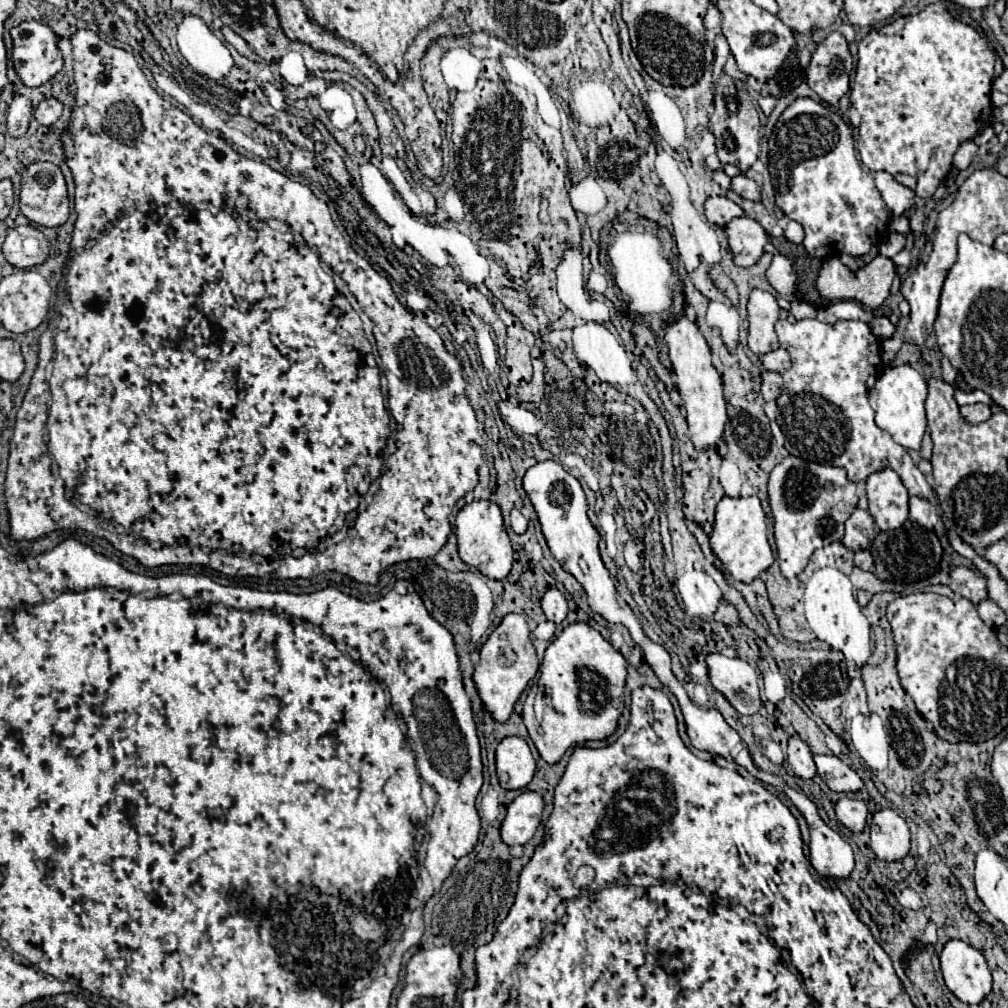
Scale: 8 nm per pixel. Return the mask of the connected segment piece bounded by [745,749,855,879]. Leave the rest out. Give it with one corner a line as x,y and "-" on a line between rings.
745,749
745,769
747,769
753,777
761,779
763,783
769,783
769,785
777,787
779,791
783,791
783,793
787,795
787,799
801,811
801,815
805,817
805,821
807,821
807,825
809,825
809,833
811,833
811,841
809,841
809,851
811,851
811,855
809,855
809,861
811,861
813,869
815,869
821,877
827,877
827,879
849,879
849,875
851,875
851,871
853,871
853,867
855,867
853,849
851,849
851,845
849,845
847,841
843,841
843,839
839,837
839,833
835,833
831,827
827,827
827,825
823,823
823,819
821,819
819,813
817,813
815,803
809,801
805,795
793,791
783,779
771,775
771,773
763,773
759,767
755,767
755,763
753,763
751,755
747,753
747,749

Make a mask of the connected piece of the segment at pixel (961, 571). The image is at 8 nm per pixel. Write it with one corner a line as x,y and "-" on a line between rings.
955,567
951,571
951,583
949,583
951,591
969,599
971,603
979,603
983,599
987,599
987,583
985,577
977,575
975,571
967,569
967,567

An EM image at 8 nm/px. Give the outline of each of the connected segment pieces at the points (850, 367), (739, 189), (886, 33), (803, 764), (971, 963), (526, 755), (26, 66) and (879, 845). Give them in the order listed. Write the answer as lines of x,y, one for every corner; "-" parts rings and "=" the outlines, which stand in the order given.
779,319
775,325
775,331
779,335
781,347
791,357
791,367
783,373
785,389
783,389
781,397
777,399
777,405
779,405
777,423
785,435
785,449
791,455
801,457
805,461
843,467
847,471
847,479
851,483
865,481
871,473
889,467
899,473
909,495
927,499
933,505
937,505
937,509
939,509
939,501
937,501
931,485
927,483
925,475
917,469
917,465
911,461
911,455
907,453
907,449
897,445
895,441
891,441
891,435
881,431
873,421
875,411
871,409
871,405
867,401
865,381
869,379
871,373
875,373
875,369
883,367
883,363
881,363
881,355
879,355
879,339
871,333
869,325
863,321
821,323
819,319
803,319
803,321
789,323
787,319
=
737,175
731,179
731,191
741,195
743,199
749,199
749,201
759,201
761,195
759,195
759,185
751,179
747,179
745,175
=
939,3
927,5
915,15
899,17
879,31
871,31
859,43
857,75
849,93
851,105
861,113
857,145
861,161
871,171
911,175
917,179
917,195
921,199
933,197
951,169
957,147
993,121
991,81
994,66
995,53
989,43
973,27
953,19
=
789,737
789,745
787,745
787,761
793,769
795,775
799,775
801,779
811,779
817,775
815,763
813,763
813,753
809,751
807,743
803,743
797,737
=
951,939
945,943
939,961
945,985
963,1003
977,1005
991,991
991,971
981,951
973,945
=
505,737
497,745
497,777
503,789
525,789
535,773
535,757
525,739
=
23,21
21,25
11,29
11,61
15,73
27,87
41,87
51,81
63,67
63,57
57,49
57,35
41,21
=
881,809
871,819
871,849
883,861
897,861
909,853
909,827
893,809

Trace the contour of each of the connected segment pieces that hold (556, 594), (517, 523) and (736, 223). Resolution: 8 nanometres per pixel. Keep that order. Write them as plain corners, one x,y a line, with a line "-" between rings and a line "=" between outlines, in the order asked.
551,587
551,589
543,595
541,607
543,607
545,617
547,617
549,621
557,623
557,625
559,625
559,623
565,619
565,615
567,615
567,601
565,601
563,593
561,593
557,587
=
513,509
513,511
511,511
511,529
513,529
517,535
525,533
525,529
527,529
527,519
521,515
519,509
=
743,215
727,223
725,227
727,239
729,239
729,249
733,253
733,263
737,267
751,267
759,257
763,255
763,247
769,241
769,235
763,231
763,227

